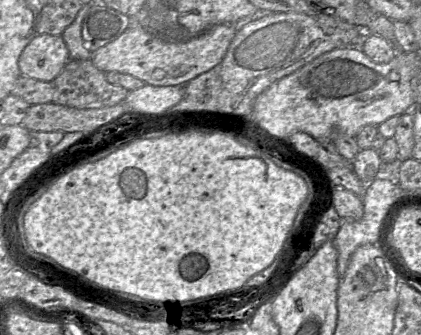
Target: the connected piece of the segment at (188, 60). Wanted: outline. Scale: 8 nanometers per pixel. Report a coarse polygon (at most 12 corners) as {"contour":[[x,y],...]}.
{"contour":[[140,25],[92,53],[102,72],[185,85],[221,62],[237,26],[185,41]]}

